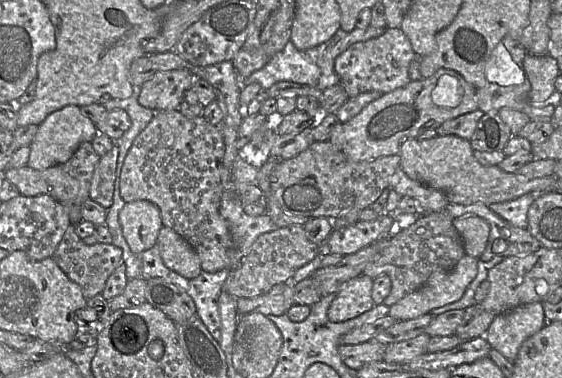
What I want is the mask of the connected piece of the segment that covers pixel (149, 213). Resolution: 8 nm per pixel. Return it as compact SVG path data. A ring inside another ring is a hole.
M147 200L126 203L119 212L119 222L128 246L136 255L157 244L163 226L158 206Z

